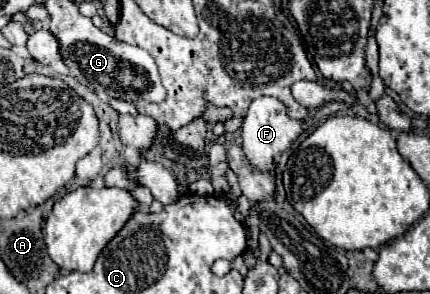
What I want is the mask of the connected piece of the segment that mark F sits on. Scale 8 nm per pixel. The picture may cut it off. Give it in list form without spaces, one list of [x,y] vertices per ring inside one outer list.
[[[257,98],[251,102],[249,112],[243,120],[241,126],[241,138],[243,138],[243,152],[249,158],[249,162],[259,168],[261,172],[271,172],[275,174],[275,166],[277,166],[277,156],[281,156],[283,152],[287,152],[291,148],[291,144],[303,134],[303,122],[301,120],[293,120],[287,114],[287,106],[283,102],[279,102],[277,98]]]

